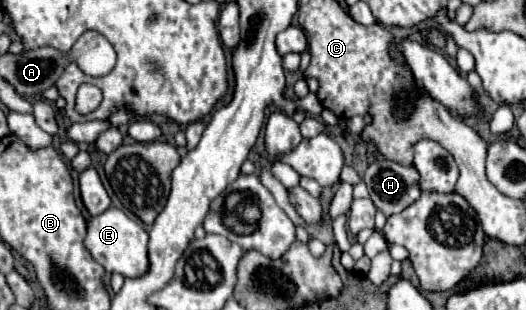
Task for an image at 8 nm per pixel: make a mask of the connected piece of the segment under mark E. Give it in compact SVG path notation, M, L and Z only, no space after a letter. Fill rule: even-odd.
M110 206L106 212L92 216L88 220L84 246L108 274L118 272L126 278L134 278L148 270L148 232L138 218L129 217L123 209Z

